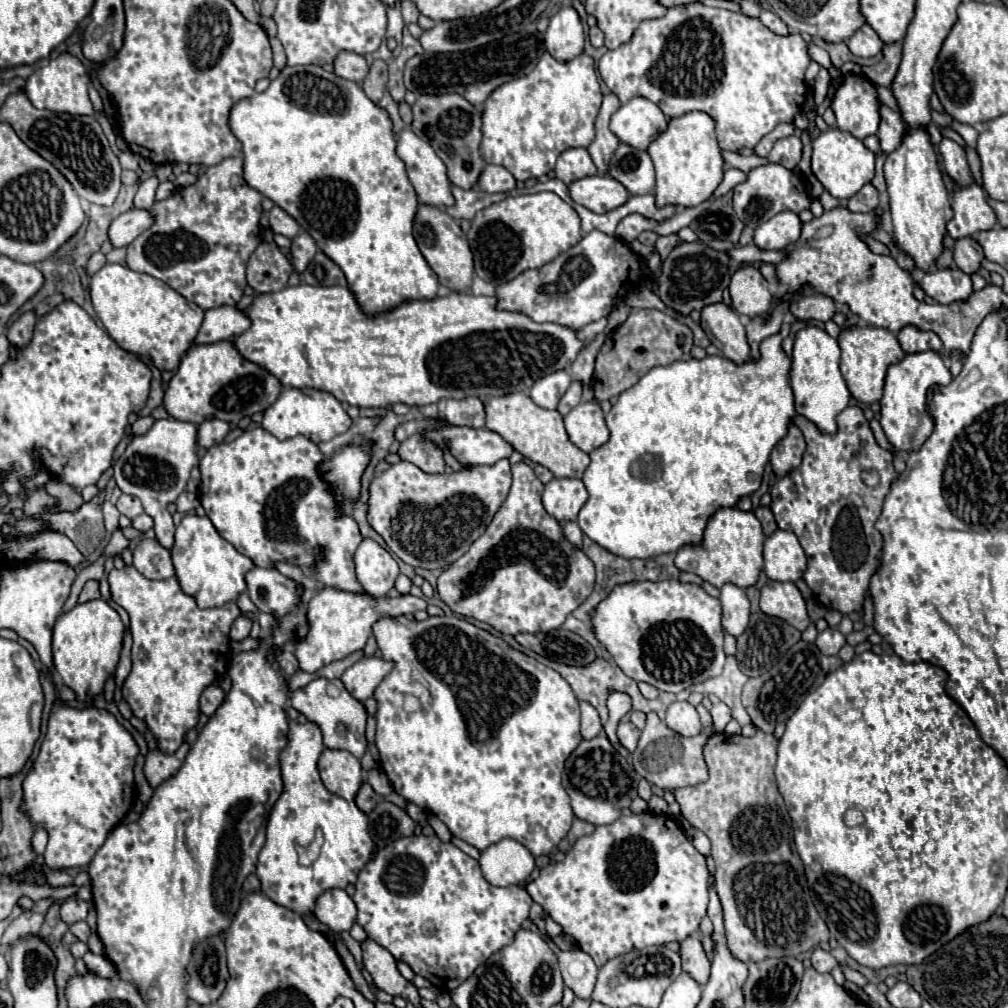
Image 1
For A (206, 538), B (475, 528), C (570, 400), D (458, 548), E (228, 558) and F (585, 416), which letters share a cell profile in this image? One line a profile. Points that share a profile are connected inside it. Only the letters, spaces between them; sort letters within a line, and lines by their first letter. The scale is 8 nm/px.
A E
B D
C
F

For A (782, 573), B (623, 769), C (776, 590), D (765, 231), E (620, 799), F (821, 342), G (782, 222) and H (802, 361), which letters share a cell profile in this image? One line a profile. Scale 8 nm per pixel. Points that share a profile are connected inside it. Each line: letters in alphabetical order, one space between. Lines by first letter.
A
B E
C
D G
F H

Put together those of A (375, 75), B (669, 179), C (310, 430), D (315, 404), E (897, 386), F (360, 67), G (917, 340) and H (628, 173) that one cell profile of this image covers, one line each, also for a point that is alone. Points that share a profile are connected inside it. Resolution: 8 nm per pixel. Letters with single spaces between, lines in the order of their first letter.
A
B
C D
E
F
G
H

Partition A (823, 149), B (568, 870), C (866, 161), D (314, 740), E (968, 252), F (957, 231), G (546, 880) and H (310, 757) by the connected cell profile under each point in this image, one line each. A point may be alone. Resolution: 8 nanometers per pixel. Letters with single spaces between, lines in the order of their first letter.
A C
B G
D H
E
F

